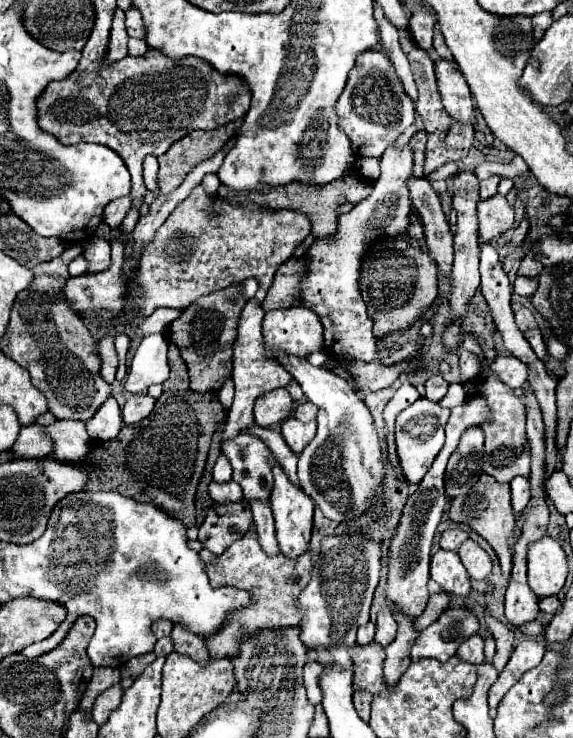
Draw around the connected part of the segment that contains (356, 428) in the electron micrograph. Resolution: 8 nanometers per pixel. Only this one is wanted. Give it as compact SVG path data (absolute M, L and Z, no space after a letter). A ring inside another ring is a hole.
M287 354L279 358L279 364L291 370L291 376L299 382L305 396L319 406L317 434L299 456L297 476L301 488L315 500L321 512L335 522L351 520L369 510L375 514L381 508L375 496L381 492L383 454L369 408L347 380L325 366L311 366L299 358L287 358Z

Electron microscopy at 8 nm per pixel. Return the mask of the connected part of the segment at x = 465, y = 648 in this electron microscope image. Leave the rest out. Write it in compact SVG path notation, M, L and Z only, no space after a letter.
M469 636L461 642L461 646L457 648L457 658L463 662L471 662L471 664L481 664L483 662L483 638L481 636Z

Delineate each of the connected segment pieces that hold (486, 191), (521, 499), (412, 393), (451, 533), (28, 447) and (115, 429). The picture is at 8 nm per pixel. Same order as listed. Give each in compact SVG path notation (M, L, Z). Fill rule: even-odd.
M491 176L487 180L481 180L481 198L489 198L497 192L497 184L499 184L499 176Z
M513 478L511 480L511 506L513 506L513 514L519 516L523 512L523 508L527 506L531 498L529 492L529 480L525 478Z
M405 382L401 388L395 390L393 398L383 408L383 418L385 418L385 426L387 426L387 454L389 454L389 464L401 476L401 480L405 480L405 476L401 472L401 464L399 464L399 458L397 458L397 452L395 452L395 418L397 418L397 414L401 410L405 410L417 398L419 398L419 392L415 390L415 386L411 386L409 382Z
M453 528L453 530L445 530L443 534L441 534L441 548L445 548L445 550L459 550L459 546L467 540L469 536L467 536L467 532L463 532L463 530L459 530L459 528Z
M35 424L31 428L27 426L21 430L11 450L23 458L39 458L39 456L47 456L53 450L53 440L49 438L45 426Z
M109 396L101 404L101 408L93 414L91 420L85 420L87 434L93 440L113 440L119 434L121 426L123 426L121 410L119 410L119 404L113 396Z

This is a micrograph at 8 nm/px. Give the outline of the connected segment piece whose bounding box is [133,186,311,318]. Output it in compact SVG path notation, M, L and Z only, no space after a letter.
M197 186L187 200L183 200L173 214L163 222L163 226L155 232L155 240L151 246L147 246L141 254L139 270L133 280L133 298L137 308L137 316L147 318L153 314L159 306L165 308L177 308L183 310L191 302L195 302L199 296L209 294L213 290L221 290L229 286L231 282L247 280L255 276L263 288L271 286L273 274L291 254L297 250L297 246L309 236L311 222L303 218L303 214L295 214L293 210L255 210L255 206L227 206L219 196L209 196L203 192L201 186Z

